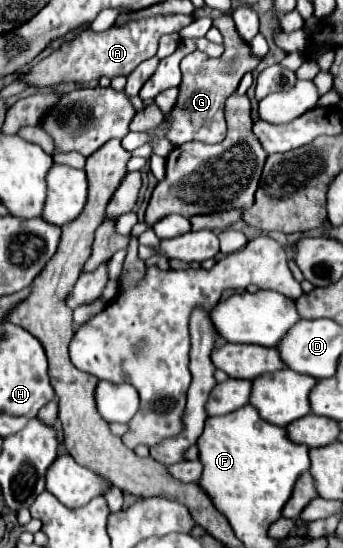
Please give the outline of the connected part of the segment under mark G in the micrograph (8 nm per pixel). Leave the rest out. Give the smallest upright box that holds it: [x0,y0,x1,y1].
[167,16,259,146]

